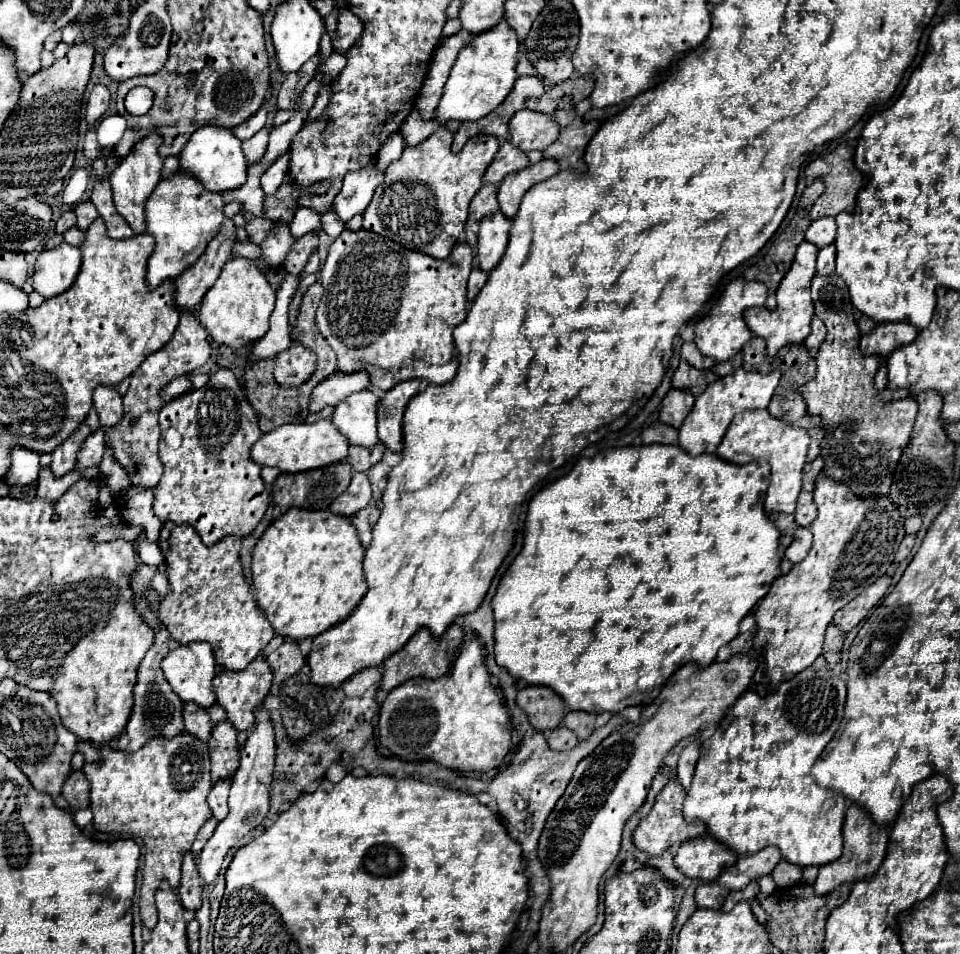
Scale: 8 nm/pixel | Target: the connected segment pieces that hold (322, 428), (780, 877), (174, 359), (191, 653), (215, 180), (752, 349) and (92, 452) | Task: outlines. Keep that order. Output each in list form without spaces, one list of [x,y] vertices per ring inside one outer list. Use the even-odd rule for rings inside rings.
[[[319,420],[315,424],[289,424],[289,426],[279,426],[273,430],[273,434],[263,434],[251,450],[253,462],[261,466],[275,466],[281,472],[303,472],[303,470],[313,470],[327,466],[331,462],[339,462],[347,458],[347,448],[349,442],[337,432],[331,420]]]
[[[779,862],[773,872],[771,872],[771,878],[775,880],[777,888],[785,888],[785,886],[795,886],[799,880],[801,880],[801,866],[795,866],[795,864],[789,864],[789,862]]]
[[[181,310],[181,322],[173,334],[173,338],[165,344],[165,348],[149,354],[145,362],[133,372],[131,384],[127,394],[123,396],[123,418],[117,426],[105,428],[107,444],[111,444],[117,462],[127,470],[133,484],[139,486],[157,486],[163,466],[157,456],[157,444],[161,438],[161,428],[157,422],[157,412],[163,406],[163,400],[159,398],[159,390],[169,384],[173,378],[183,376],[187,372],[193,372],[201,368],[209,354],[211,346],[207,340],[207,330],[201,326],[195,310]]]
[[[191,642],[185,646],[177,646],[163,658],[161,668],[163,668],[165,678],[169,680],[173,692],[183,702],[195,702],[201,708],[215,704],[215,694],[213,694],[213,686],[211,686],[211,680],[215,676],[215,658],[213,658],[211,646],[207,642]]]
[[[203,126],[201,130],[193,132],[179,156],[179,168],[193,174],[205,184],[207,190],[215,192],[235,190],[247,180],[247,162],[241,150],[241,140],[233,134],[231,128],[225,130],[223,126]]]
[[[751,338],[743,346],[743,368],[749,372],[759,372],[761,364],[765,360],[765,340],[763,338]]]
[[[93,430],[89,434],[89,438],[81,444],[81,450],[77,452],[77,462],[75,462],[75,468],[89,468],[89,466],[95,466],[101,462],[103,458],[103,446],[105,446],[105,440],[103,440],[103,430]]]

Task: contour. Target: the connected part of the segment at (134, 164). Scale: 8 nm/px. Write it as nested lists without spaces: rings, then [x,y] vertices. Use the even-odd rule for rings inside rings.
[[[149,132],[143,140],[139,140],[131,154],[125,156],[125,160],[119,162],[119,166],[111,174],[111,190],[113,190],[113,202],[119,214],[129,222],[129,226],[135,230],[135,234],[145,232],[145,202],[155,190],[155,186],[161,180],[161,168],[163,168],[163,158],[157,154],[157,148],[161,146],[161,136],[157,132]]]

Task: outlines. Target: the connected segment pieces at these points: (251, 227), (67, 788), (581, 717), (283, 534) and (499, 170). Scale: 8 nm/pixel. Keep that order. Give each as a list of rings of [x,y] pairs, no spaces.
[[[253,218],[247,222],[247,234],[255,244],[261,244],[267,238],[267,234],[277,228],[277,224],[279,222],[269,220],[269,218]]]
[[[75,770],[69,774],[69,778],[63,784],[61,796],[69,802],[69,806],[85,808],[89,804],[89,780],[81,770]]]
[[[569,710],[563,718],[563,724],[575,732],[575,736],[579,740],[585,740],[589,738],[589,734],[595,730],[593,724],[595,724],[595,716],[593,714],[587,714],[587,712],[573,712]]]
[[[289,508],[285,514],[275,518],[257,540],[251,556],[253,594],[275,632],[285,638],[305,640],[341,622],[341,618],[345,618],[367,592],[363,582],[364,554],[365,550],[359,542],[355,526],[351,524],[351,518],[333,514],[331,510],[301,508]]]
[[[503,142],[501,148],[499,148],[499,152],[497,152],[497,158],[487,168],[487,172],[483,176],[483,182],[487,182],[487,184],[499,184],[507,174],[523,170],[525,166],[529,166],[527,154],[523,154],[521,150],[513,148],[509,142]]]

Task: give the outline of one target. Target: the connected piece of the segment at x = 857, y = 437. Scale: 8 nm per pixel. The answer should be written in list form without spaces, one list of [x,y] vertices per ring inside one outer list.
[[[837,274],[829,276],[815,276],[811,282],[811,298],[815,304],[815,316],[823,320],[827,328],[825,342],[819,348],[819,354],[815,358],[817,362],[817,374],[813,380],[803,384],[799,388],[801,396],[807,404],[807,414],[819,416],[823,422],[823,440],[821,440],[821,456],[823,456],[823,474],[829,478],[835,478],[835,482],[845,482],[853,494],[859,498],[883,498],[889,494],[889,486],[893,480],[893,472],[897,468],[897,462],[901,458],[903,448],[909,442],[913,422],[917,416],[917,402],[913,398],[895,400],[889,404],[883,404],[873,388],[873,378],[879,368],[881,358],[879,356],[863,356],[859,352],[859,328],[853,318],[853,304],[849,298],[849,290]]]

